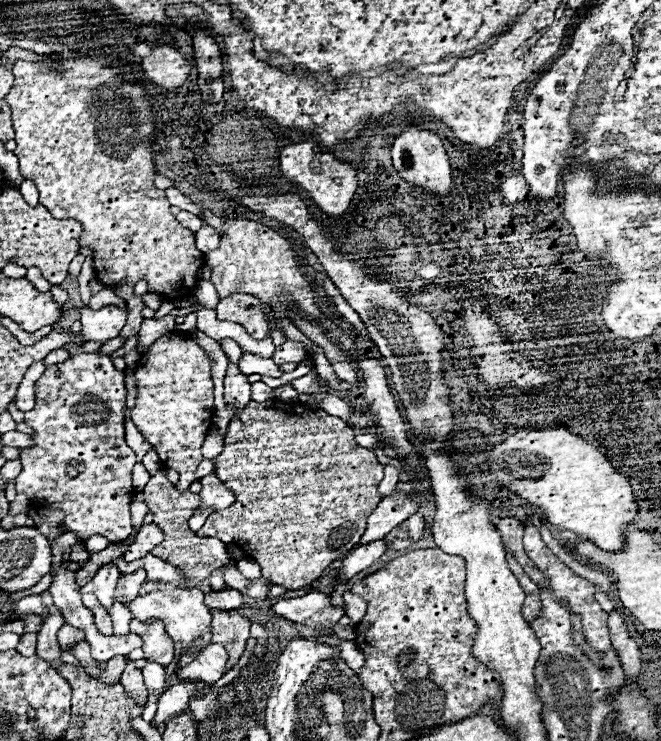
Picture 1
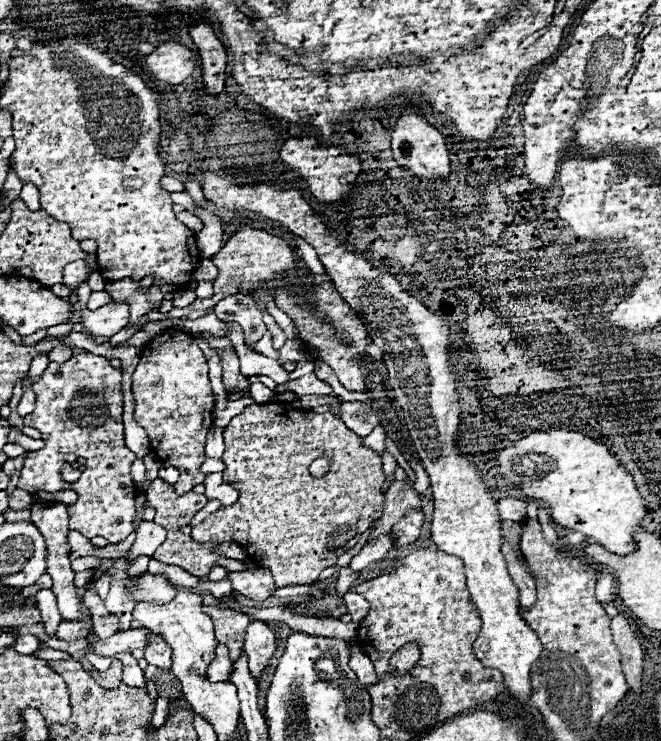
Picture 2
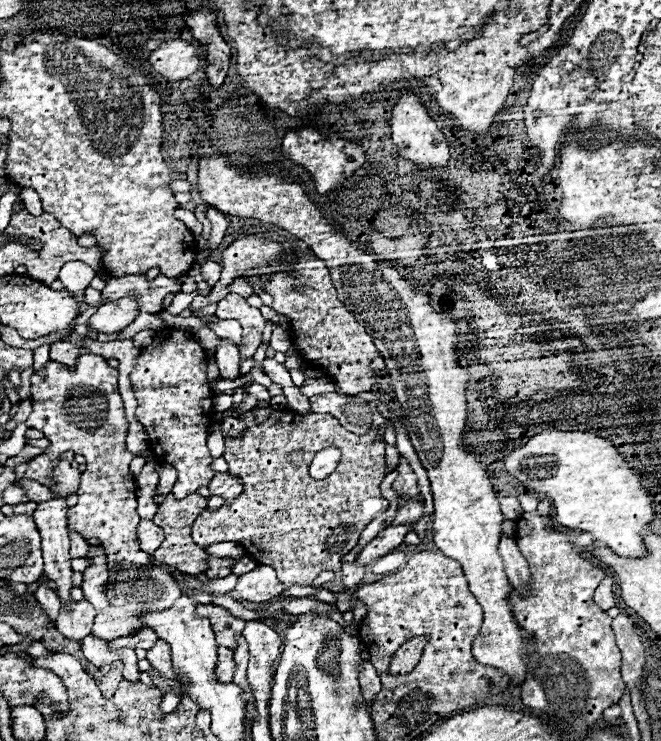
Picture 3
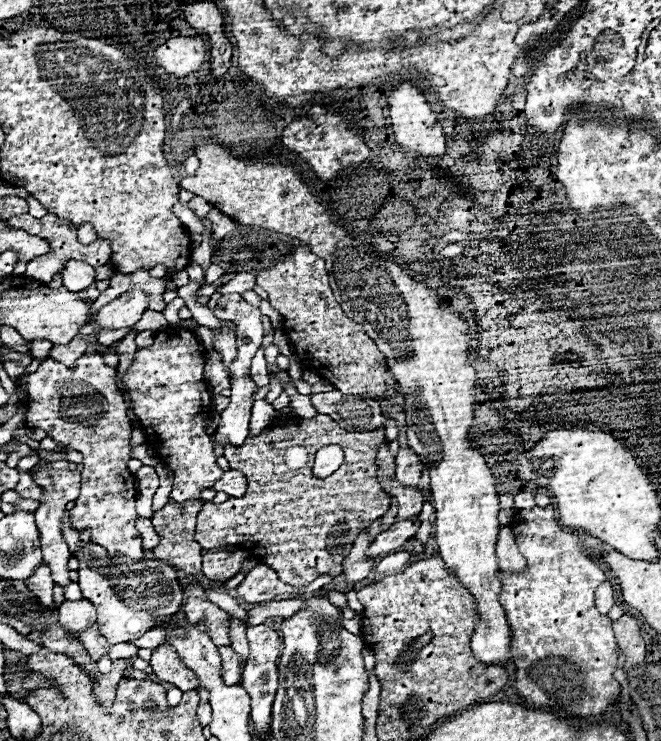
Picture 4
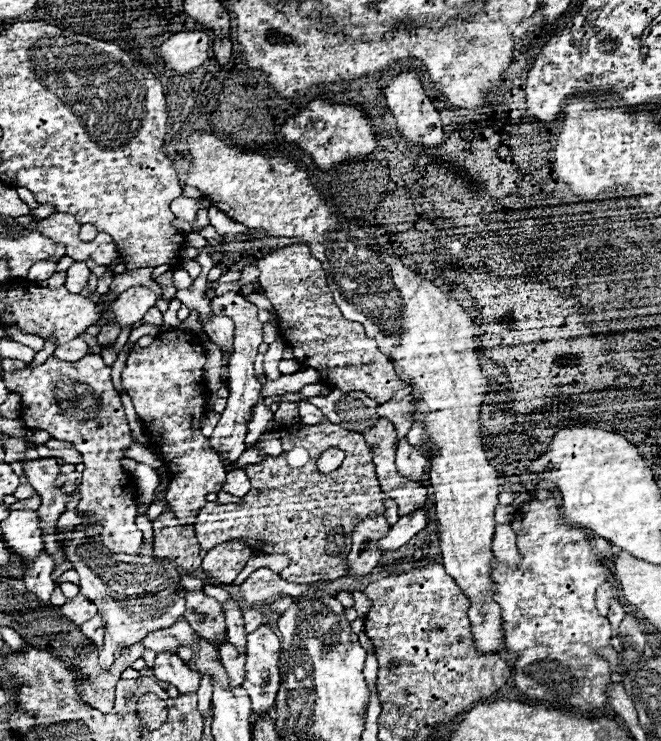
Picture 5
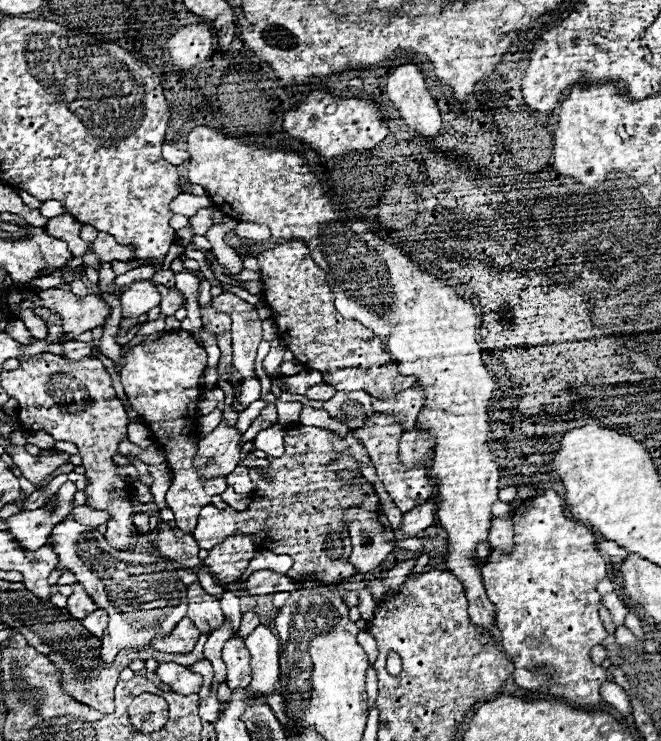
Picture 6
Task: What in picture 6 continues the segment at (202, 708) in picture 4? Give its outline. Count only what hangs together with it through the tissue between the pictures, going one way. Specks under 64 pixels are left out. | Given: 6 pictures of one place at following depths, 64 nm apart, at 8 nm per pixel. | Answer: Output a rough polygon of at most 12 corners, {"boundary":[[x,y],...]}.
{"boundary":[[206,658],[190,666],[190,670],[204,676],[200,694],[210,690],[212,664]]}

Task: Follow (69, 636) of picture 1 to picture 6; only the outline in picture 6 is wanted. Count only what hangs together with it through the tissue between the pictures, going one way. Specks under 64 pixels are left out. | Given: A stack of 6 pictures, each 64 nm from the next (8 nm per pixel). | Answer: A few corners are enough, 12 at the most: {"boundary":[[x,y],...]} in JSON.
{"boundary":[[72,584],[66,610],[82,620],[96,610],[82,584]]}

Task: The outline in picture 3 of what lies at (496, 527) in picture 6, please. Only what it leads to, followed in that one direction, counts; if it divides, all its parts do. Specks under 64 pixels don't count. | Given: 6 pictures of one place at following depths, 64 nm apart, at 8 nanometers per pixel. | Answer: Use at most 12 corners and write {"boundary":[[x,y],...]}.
{"boundary":[[502,534],[498,552],[504,572],[518,590],[530,580],[516,540]]}

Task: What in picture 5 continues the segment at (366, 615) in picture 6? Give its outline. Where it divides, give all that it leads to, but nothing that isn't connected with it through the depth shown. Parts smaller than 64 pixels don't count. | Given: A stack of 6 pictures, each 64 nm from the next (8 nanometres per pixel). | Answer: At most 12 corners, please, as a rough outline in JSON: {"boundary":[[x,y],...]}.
{"boundary":[[354,592],[354,608],[360,618],[370,612],[364,592]]}

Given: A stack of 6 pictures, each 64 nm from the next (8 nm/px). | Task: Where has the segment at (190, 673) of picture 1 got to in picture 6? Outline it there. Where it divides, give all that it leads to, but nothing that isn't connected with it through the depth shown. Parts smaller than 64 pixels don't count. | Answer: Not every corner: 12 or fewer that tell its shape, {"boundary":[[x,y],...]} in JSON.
{"boundary":[[242,638],[224,644],[228,686],[246,688],[252,680],[250,652]]}

